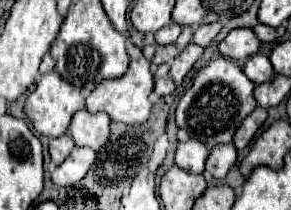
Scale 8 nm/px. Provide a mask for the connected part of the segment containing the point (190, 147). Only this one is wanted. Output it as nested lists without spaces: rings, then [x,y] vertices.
[[[191,138],[189,142],[179,142],[177,154],[175,154],[175,164],[181,166],[187,172],[203,174],[207,158],[209,158],[207,146],[201,144],[201,142],[197,142],[195,138]]]

